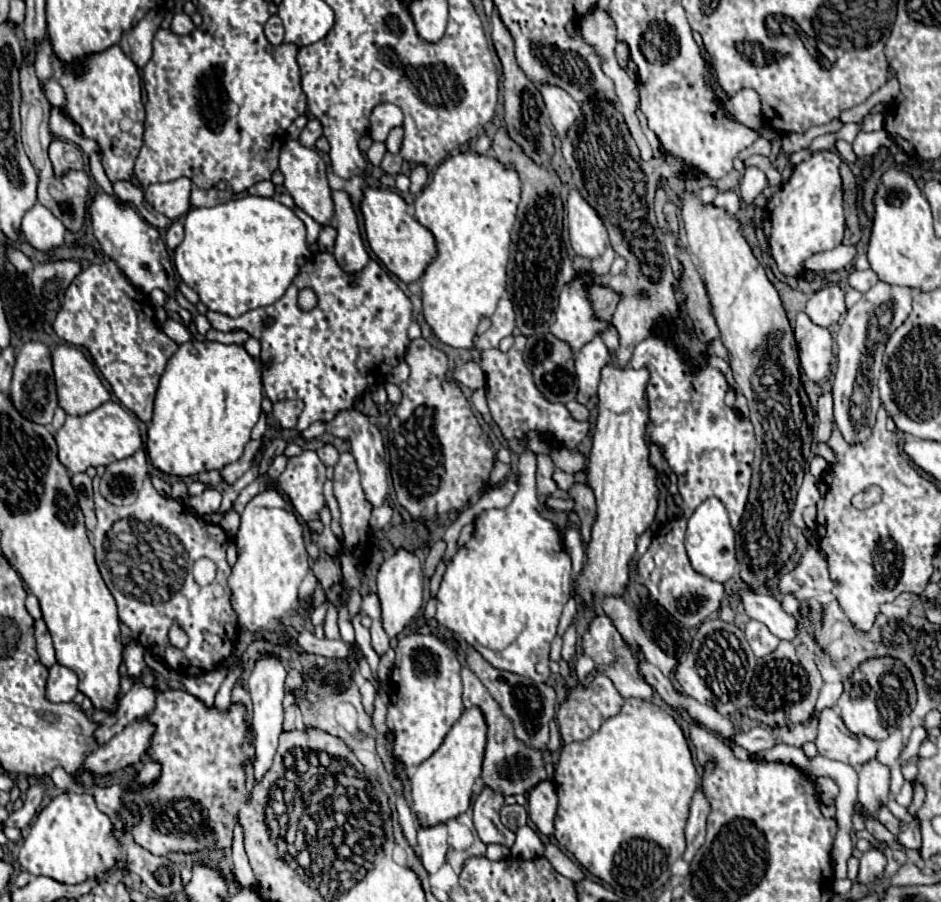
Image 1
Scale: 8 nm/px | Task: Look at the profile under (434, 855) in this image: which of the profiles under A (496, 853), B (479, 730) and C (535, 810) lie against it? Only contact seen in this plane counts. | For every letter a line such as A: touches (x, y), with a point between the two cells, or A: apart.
A: apart
B: touches (429, 825)
C: apart

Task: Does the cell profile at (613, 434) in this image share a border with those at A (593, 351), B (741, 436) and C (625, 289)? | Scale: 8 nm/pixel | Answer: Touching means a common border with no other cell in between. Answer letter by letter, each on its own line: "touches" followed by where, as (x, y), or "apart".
A: touches (604, 364)
B: touches (646, 395)
C: touches (618, 346)

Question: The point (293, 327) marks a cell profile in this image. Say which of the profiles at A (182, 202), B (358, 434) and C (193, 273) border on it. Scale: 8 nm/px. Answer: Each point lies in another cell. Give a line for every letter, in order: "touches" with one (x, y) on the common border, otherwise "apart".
A: apart
B: touches (339, 413)
C: touches (264, 305)

